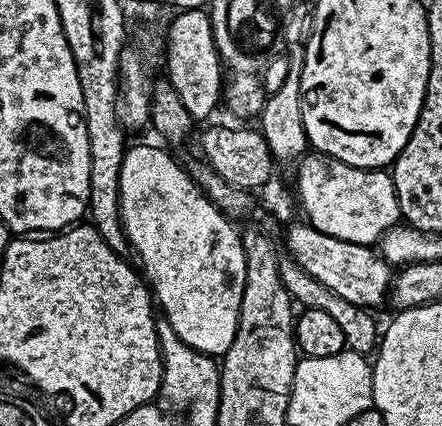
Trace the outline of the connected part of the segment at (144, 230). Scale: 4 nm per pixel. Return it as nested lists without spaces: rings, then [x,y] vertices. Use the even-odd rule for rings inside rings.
[[[138,144],[127,149],[119,180],[122,227],[126,230],[127,241],[142,259],[141,271],[152,285],[161,315],[188,346],[206,356],[218,358],[228,350],[228,346],[232,346],[232,338],[238,329],[240,274],[246,270],[242,237],[239,229],[230,225],[233,223],[195,184],[189,171],[183,165],[181,168],[165,152],[167,149],[162,148]]]

